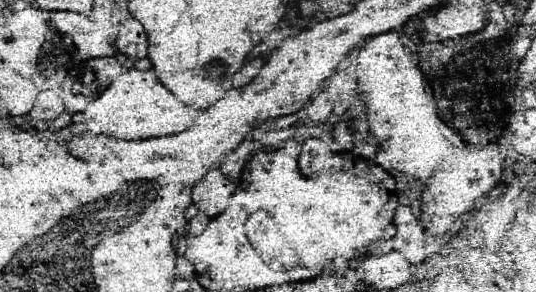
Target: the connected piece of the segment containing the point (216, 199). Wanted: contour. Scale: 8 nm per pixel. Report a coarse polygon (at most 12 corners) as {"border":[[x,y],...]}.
{"border":[[213,169],[195,183],[191,199],[217,217],[233,195],[231,181]]}

